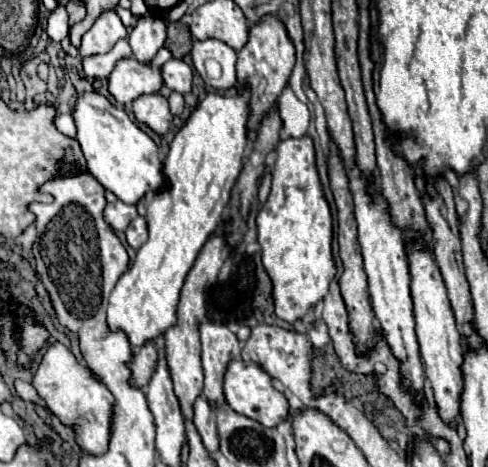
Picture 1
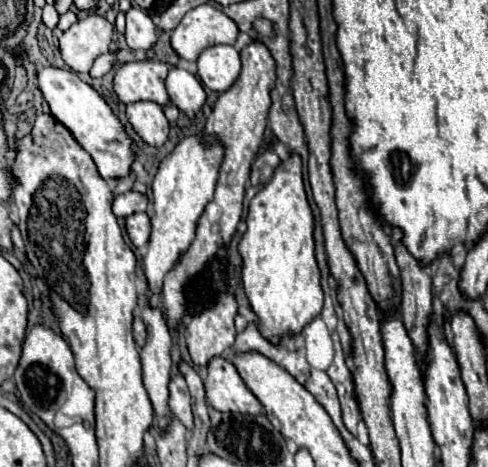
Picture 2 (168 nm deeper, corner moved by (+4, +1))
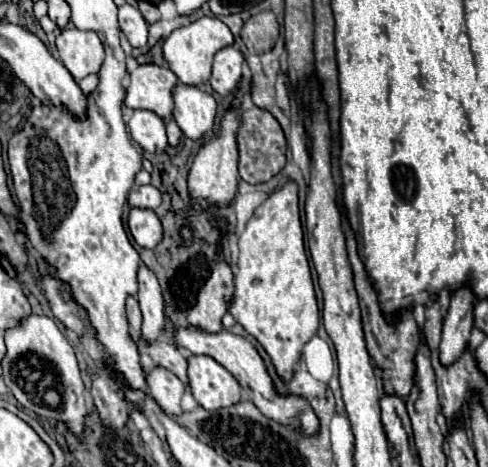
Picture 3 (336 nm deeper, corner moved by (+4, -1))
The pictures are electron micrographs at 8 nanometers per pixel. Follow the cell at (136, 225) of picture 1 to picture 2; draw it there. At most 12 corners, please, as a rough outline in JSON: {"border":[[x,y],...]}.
{"border":[[133,213],[125,229],[135,247],[145,247],[151,225],[147,213]]}

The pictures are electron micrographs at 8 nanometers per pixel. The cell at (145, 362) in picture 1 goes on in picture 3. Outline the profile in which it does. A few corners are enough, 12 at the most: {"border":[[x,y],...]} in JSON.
{"border":[[127,297],[127,319],[135,333],[141,329],[137,297]]}

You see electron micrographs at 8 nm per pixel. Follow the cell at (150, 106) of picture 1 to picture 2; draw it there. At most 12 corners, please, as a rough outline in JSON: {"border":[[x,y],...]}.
{"border":[[129,103],[127,119],[139,137],[161,147],[169,137],[163,107]]}

